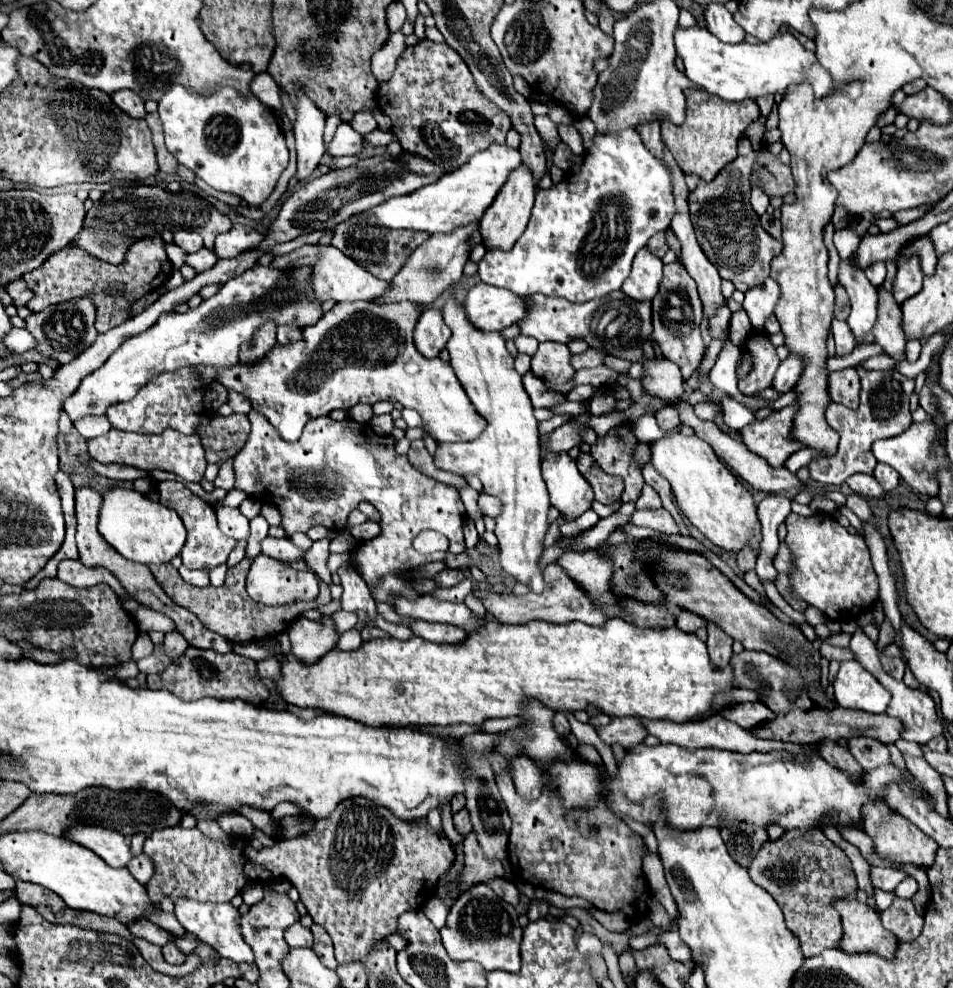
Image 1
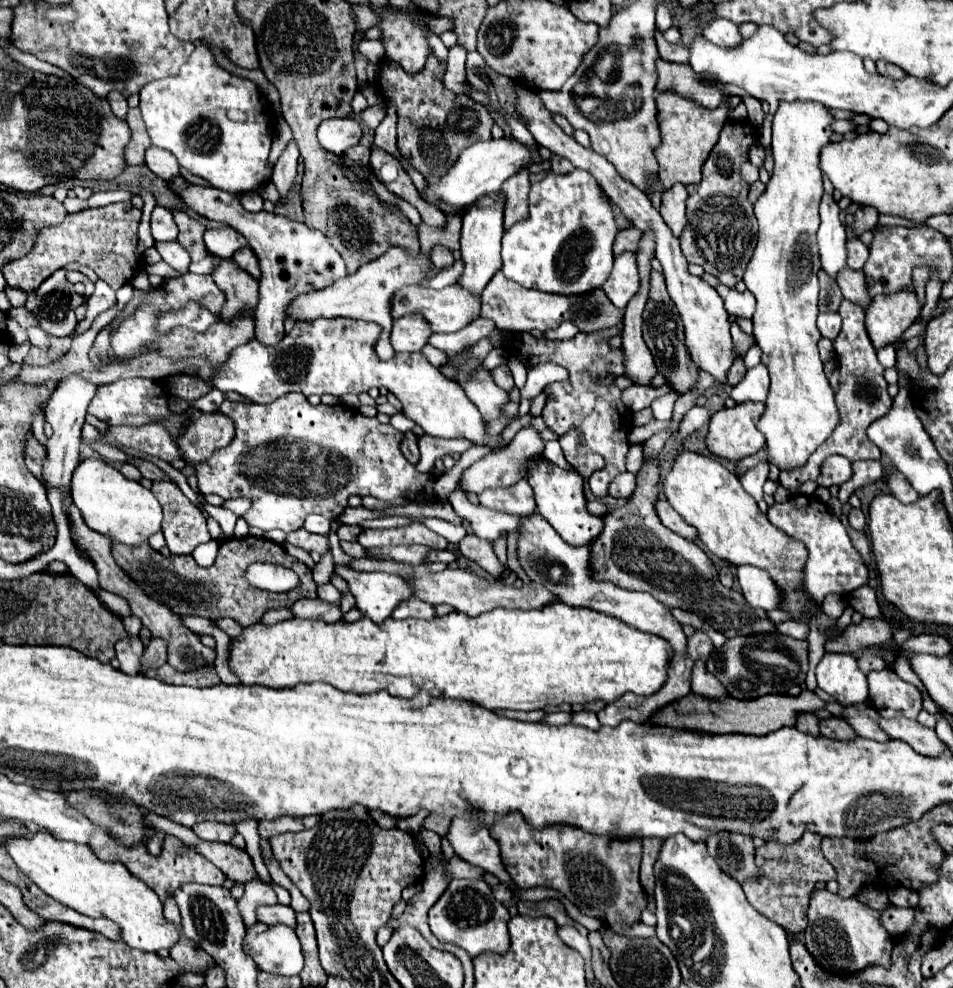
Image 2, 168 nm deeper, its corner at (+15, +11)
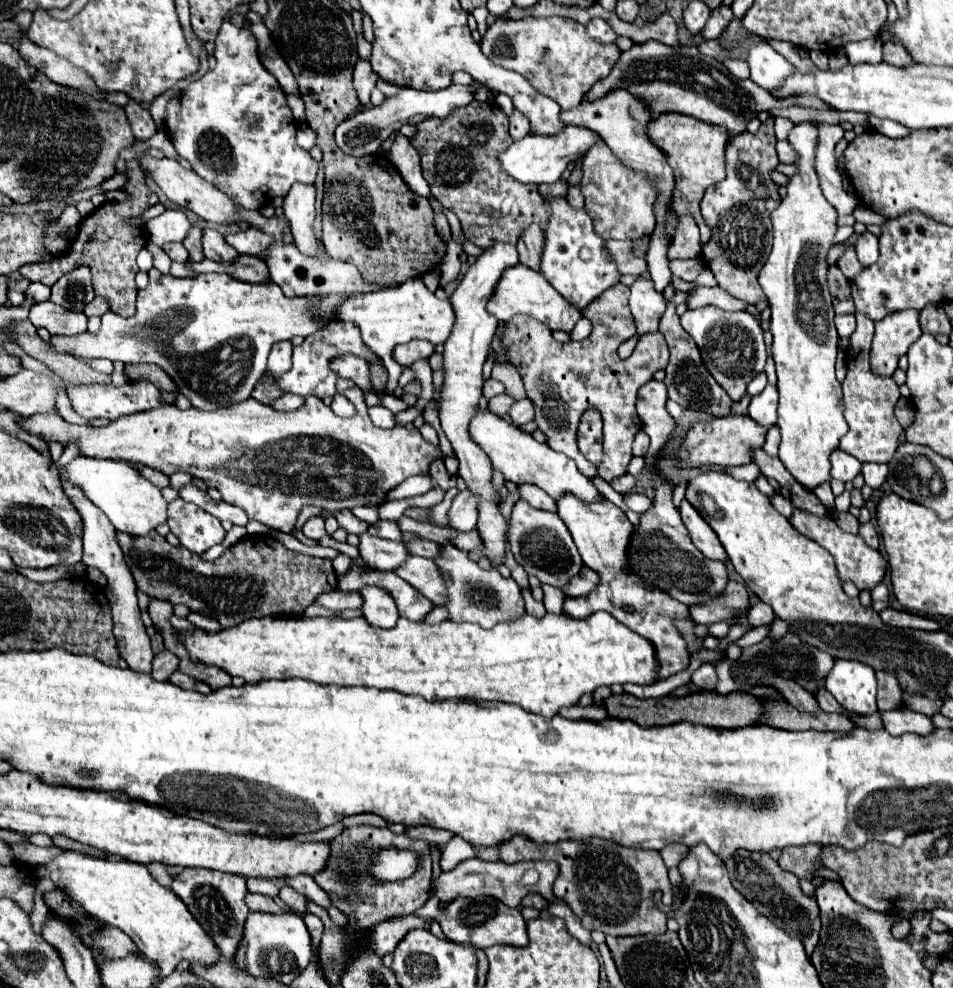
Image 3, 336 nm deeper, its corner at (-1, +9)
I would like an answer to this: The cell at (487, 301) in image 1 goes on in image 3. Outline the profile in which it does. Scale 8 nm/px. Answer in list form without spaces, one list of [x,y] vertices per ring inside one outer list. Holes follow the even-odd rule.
[[[410,278],[400,286],[382,288],[370,294],[362,294],[360,298],[348,298],[344,306],[340,306],[340,318],[336,322],[352,322],[360,328],[364,344],[372,348],[388,370],[387,389],[393,392],[398,380],[398,364],[392,360],[392,350],[396,344],[410,342],[414,338],[428,340],[434,346],[444,344],[454,326],[454,310],[448,300],[438,300],[422,282],[422,278]]]

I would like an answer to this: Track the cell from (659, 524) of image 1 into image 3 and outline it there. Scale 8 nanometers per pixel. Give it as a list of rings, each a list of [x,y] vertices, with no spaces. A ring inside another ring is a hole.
[[[682,502],[680,506],[680,516],[682,516],[682,522],[684,526],[688,528],[690,532],[690,538],[692,538],[692,544],[706,556],[706,558],[712,558],[712,560],[720,560],[720,562],[728,562],[728,556],[718,540],[718,536],[714,534],[714,530],[704,522],[704,518],[694,510],[694,508],[686,508],[690,506],[690,502]]]

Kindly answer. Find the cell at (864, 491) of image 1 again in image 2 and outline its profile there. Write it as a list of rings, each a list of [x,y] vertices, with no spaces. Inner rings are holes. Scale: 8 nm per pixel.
[[[830,456],[822,464],[822,472],[818,476],[818,486],[830,488],[830,486],[840,486],[852,478],[852,466],[844,456]]]

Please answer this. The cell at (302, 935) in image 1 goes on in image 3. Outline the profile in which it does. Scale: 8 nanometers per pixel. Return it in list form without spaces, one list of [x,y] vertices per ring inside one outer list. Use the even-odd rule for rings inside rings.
[[[248,892],[248,898],[244,898],[244,902],[248,902],[250,910],[270,912],[270,914],[282,914],[282,912],[284,912],[272,898],[262,896],[262,894],[252,894],[252,892]]]

